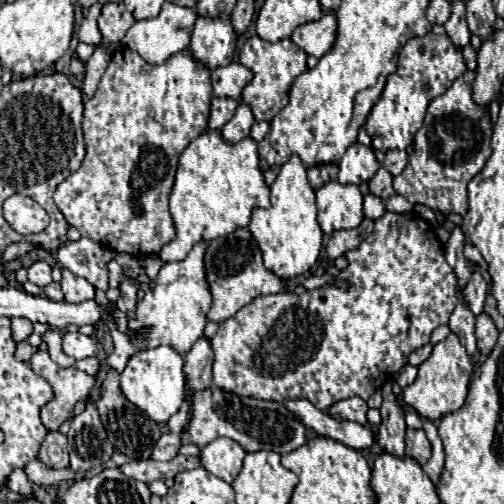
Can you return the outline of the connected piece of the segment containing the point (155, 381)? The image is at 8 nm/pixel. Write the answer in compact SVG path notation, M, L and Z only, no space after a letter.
M156 346L148 350L138 350L130 356L120 388L124 396L136 404L140 410L144 410L154 422L168 422L172 414L178 412L182 400L184 400L184 356L180 356L174 348L170 346Z

